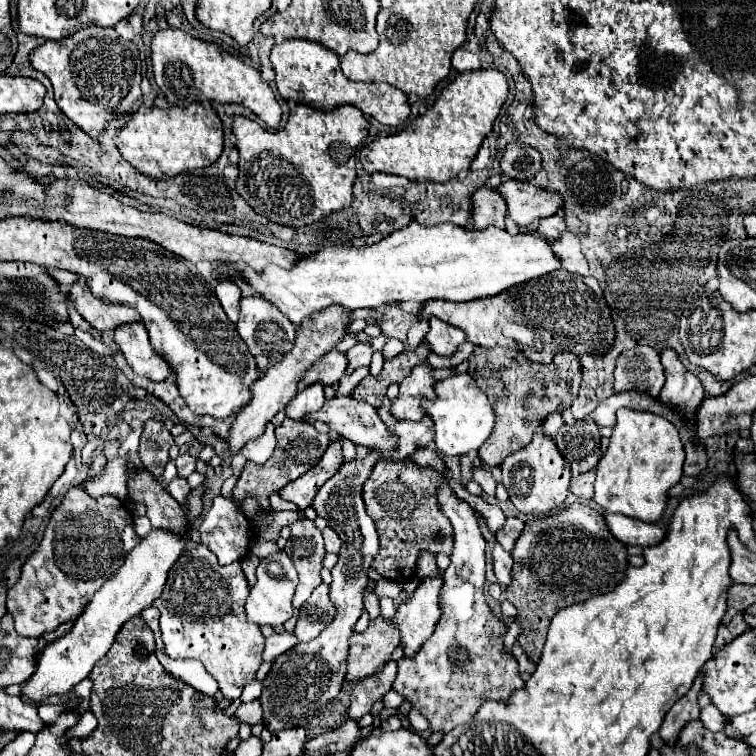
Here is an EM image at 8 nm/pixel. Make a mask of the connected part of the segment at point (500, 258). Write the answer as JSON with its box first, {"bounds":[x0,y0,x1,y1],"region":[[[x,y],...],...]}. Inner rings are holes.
{"bounds":[242,222,562,326],"region":[[[410,222],[406,228],[394,230],[382,242],[372,246],[356,248],[352,244],[344,246],[326,246],[316,254],[300,256],[300,260],[290,268],[278,268],[276,264],[268,264],[264,272],[256,272],[250,266],[242,268],[242,278],[246,284],[272,302],[284,316],[290,318],[296,326],[316,310],[322,310],[330,304],[342,304],[346,308],[378,308],[394,302],[428,302],[428,300],[450,300],[450,302],[466,302],[486,296],[496,296],[502,290],[522,284],[526,280],[550,274],[560,270],[562,262],[552,252],[552,244],[540,236],[538,232],[520,232],[516,236],[508,234],[502,228],[488,226],[484,230],[466,230],[456,224],[438,224],[438,226],[422,226],[418,222]]]}

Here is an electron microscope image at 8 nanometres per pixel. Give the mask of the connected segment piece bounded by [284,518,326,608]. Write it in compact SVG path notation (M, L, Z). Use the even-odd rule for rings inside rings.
M308 518L292 524L292 536L284 546L284 552L292 558L298 570L300 582L292 604L294 608L300 608L310 598L312 590L322 582L320 570L322 570L322 560L326 556L322 532Z

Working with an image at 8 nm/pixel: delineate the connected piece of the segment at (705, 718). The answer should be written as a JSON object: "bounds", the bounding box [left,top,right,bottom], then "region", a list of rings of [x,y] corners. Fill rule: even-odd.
{"bounds":[700,704,726,732],"region":[[[708,704],[702,714],[700,714],[702,724],[712,730],[712,732],[720,732],[726,728],[726,716],[722,716],[722,712],[718,712],[718,708],[714,708],[714,704]]]}

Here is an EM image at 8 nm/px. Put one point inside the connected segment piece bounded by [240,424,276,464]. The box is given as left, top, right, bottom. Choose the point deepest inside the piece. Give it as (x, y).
(258, 450)

